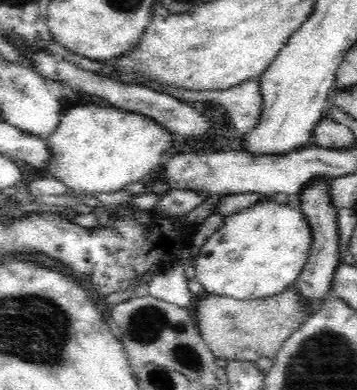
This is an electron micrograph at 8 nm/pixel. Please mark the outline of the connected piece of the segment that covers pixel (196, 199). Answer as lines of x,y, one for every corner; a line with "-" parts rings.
171,189
162,196
161,200
155,204
153,210
162,214
170,214
172,216
182,216
197,206
201,205
211,195
208,193
196,193
190,189

